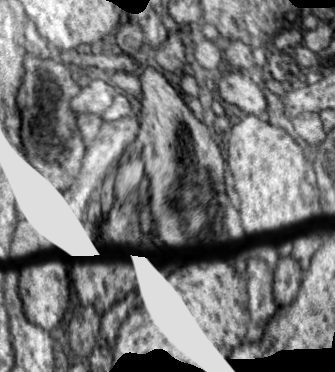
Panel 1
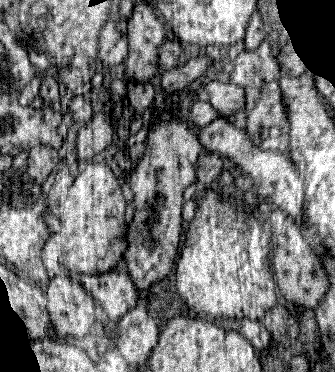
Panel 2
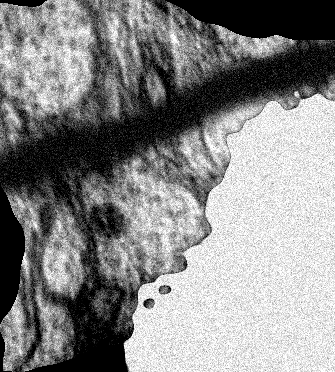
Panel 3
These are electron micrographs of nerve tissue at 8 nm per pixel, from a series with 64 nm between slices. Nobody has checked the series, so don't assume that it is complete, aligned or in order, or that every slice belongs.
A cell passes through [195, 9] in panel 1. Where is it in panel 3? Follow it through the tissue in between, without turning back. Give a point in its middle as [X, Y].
[157, 96]

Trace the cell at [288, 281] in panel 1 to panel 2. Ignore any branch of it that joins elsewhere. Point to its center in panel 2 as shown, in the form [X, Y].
[113, 370]

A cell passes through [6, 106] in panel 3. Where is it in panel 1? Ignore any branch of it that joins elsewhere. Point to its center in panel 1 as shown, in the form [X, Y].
[36, 45]

